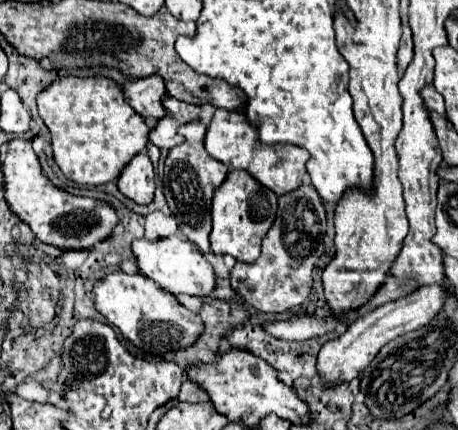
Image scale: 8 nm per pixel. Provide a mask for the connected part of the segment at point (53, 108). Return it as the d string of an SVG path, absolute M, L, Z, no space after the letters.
M67 75L53 81L37 95L37 107L49 127L55 161L67 179L81 185L101 185L121 175L117 187L125 197L139 205L151 203L155 193L155 173L149 155L143 151L149 141L149 127L145 125L145 119L129 107L121 85L101 75Z

